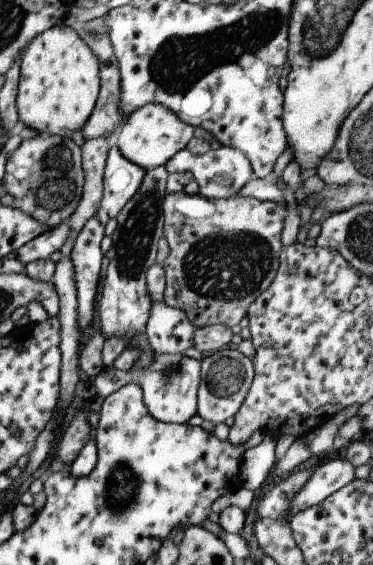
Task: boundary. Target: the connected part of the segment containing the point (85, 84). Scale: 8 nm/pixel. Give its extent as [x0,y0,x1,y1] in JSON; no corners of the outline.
[16,23,101,138]

